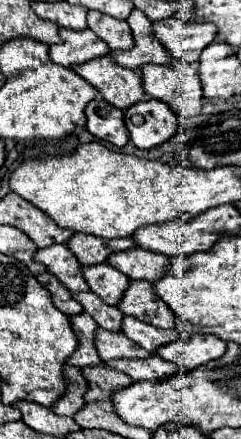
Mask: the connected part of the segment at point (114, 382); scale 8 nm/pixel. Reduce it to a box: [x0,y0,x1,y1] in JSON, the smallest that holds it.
[83,366,133,402]

